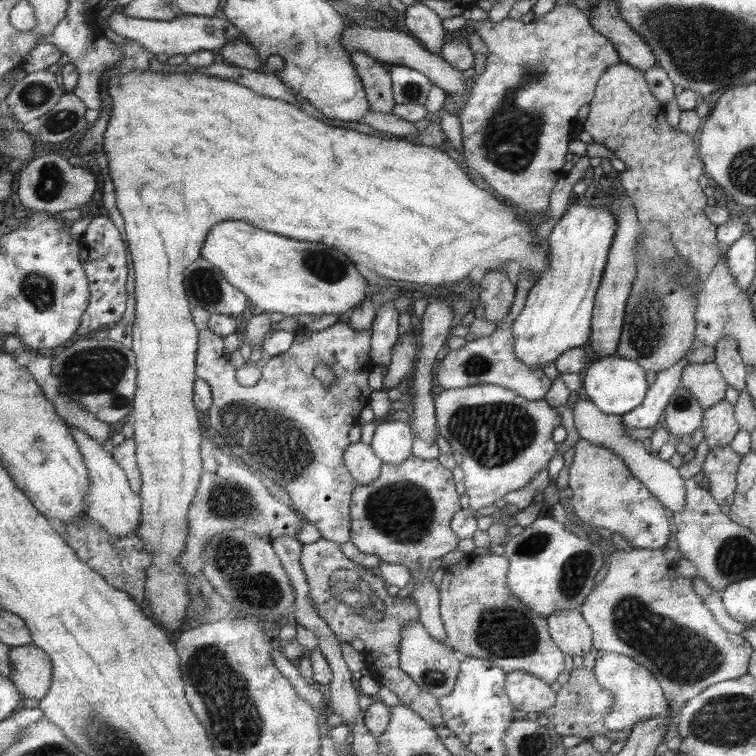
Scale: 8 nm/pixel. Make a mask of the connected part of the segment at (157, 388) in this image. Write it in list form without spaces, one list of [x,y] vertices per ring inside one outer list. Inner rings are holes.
[[[133,69],[127,74],[121,74],[118,79],[113,76],[107,80],[107,96],[111,100],[111,112],[109,120],[103,132],[103,153],[107,157],[108,175],[112,182],[115,206],[119,215],[123,218],[126,248],[131,256],[131,264],[134,266],[134,321],[132,324],[132,345],[130,348],[136,356],[136,392],[132,402],[132,411],[129,418],[133,425],[132,439],[136,445],[136,460],[139,466],[140,479],[140,522],[135,534],[144,544],[144,550],[151,555],[151,564],[145,568],[145,602],[151,611],[151,621],[155,621],[167,636],[175,634],[183,618],[187,616],[189,608],[189,592],[185,584],[185,574],[183,568],[177,566],[177,558],[181,557],[186,548],[186,538],[190,532],[188,525],[188,508],[192,504],[192,499],[196,496],[198,483],[201,475],[201,430],[199,428],[199,418],[197,410],[192,401],[192,390],[196,380],[196,348],[197,328],[191,319],[189,312],[191,304],[188,302],[187,290],[184,288],[184,270],[200,257],[201,243],[204,242],[205,235],[217,224],[217,222],[227,222],[227,220],[244,221],[255,228],[264,229],[266,232],[277,235],[291,237],[293,240],[315,241],[319,244],[326,244],[344,253],[353,264],[362,264],[365,268],[373,270],[385,282],[391,280],[391,284],[396,281],[409,283],[417,286],[451,286],[455,282],[467,277],[471,268],[479,266],[486,273],[491,269],[505,268],[505,262],[516,262],[520,272],[529,269],[533,273],[534,282],[546,267],[546,250],[548,247],[548,237],[542,238],[539,242],[534,240],[534,232],[531,232],[524,222],[515,222],[513,212],[501,206],[497,200],[493,200],[487,191],[483,192],[471,180],[463,174],[462,164],[459,160],[453,161],[446,153],[440,149],[432,147],[422,147],[417,143],[407,139],[393,138],[383,140],[379,137],[359,134],[345,128],[331,126],[309,116],[308,111],[303,114],[301,109],[295,108],[287,102],[273,100],[258,96],[251,89],[245,88],[231,82],[229,79],[205,76],[202,73],[158,73]]]

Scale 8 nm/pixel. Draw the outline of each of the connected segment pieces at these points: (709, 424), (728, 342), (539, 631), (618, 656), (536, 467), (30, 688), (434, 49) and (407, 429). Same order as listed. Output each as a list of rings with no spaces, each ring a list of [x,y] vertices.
[[[720,400],[712,407],[703,410],[703,421],[700,427],[704,432],[708,448],[729,445],[740,426],[734,417],[734,405],[726,400]]]
[[[723,335],[717,343],[714,344],[713,361],[724,380],[729,383],[738,392],[741,392],[745,387],[745,364],[741,362],[741,355],[738,351],[736,340],[729,335]]]
[[[492,553],[491,555],[476,556],[472,554],[465,555],[460,562],[443,568],[443,578],[439,584],[439,596],[440,596],[440,618],[445,630],[445,645],[449,646],[455,651],[461,658],[467,656],[480,657],[481,659],[489,659],[491,662],[499,665],[501,669],[504,669],[506,673],[513,671],[523,671],[526,673],[532,673],[533,676],[539,677],[547,684],[555,681],[555,678],[559,676],[559,672],[563,670],[563,654],[559,652],[557,644],[553,643],[552,638],[548,633],[548,624],[546,618],[541,618],[536,612],[529,610],[525,604],[521,604],[511,592],[509,592],[507,584],[508,575],[508,560],[503,555],[497,556]]]
[[[598,650],[594,656],[592,673],[597,684],[613,696],[611,711],[603,718],[602,726],[610,735],[615,731],[631,730],[640,720],[658,715],[668,709],[659,681],[643,665],[623,653]]]
[[[495,384],[473,385],[443,389],[434,399],[434,412],[438,434],[462,456],[464,506],[475,515],[492,510],[495,500],[529,484],[556,452],[551,432],[560,425],[560,415],[544,399],[525,400]]]
[[[33,643],[10,650],[10,679],[25,699],[39,701],[51,686],[52,663],[48,653]]]
[[[415,2],[404,10],[403,24],[408,34],[417,39],[424,50],[434,55],[440,54],[446,30],[442,20],[432,10]]]
[[[392,420],[378,424],[372,435],[370,446],[383,463],[401,464],[412,454],[411,427],[407,423]]]

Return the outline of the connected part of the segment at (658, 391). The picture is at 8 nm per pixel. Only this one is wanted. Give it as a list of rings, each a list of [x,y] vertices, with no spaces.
[[[685,357],[679,360],[677,364],[673,364],[673,367],[667,368],[663,372],[657,372],[656,377],[652,384],[649,385],[648,394],[644,396],[643,402],[639,407],[633,408],[627,414],[622,414],[622,422],[626,428],[652,428],[655,429],[658,426],[657,420],[661,418],[663,410],[669,397],[680,386],[682,369],[688,364]]]

